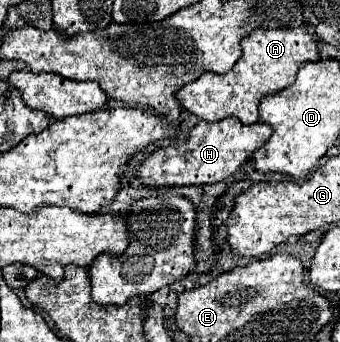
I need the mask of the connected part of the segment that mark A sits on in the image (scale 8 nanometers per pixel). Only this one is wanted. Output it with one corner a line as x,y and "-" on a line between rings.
305,25
295,29
255,29
241,41
241,47
243,55
229,73
203,73
199,79
177,91
177,99
187,111
203,121
239,117
245,125
257,123
261,99
289,87
301,63
319,59
317,43

